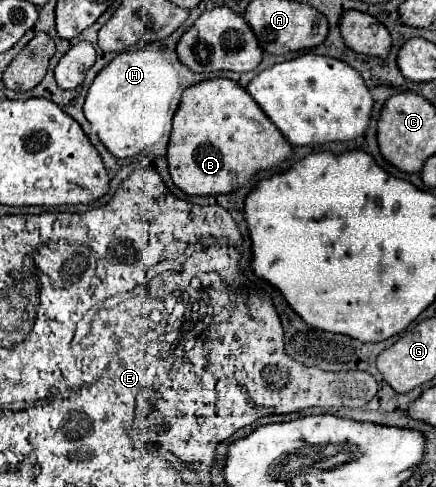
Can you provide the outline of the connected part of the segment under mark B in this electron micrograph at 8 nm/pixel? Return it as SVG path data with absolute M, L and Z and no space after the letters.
M212 78L194 84L184 92L184 98L180 100L180 110L176 110L166 160L170 176L182 192L190 196L214 196L230 194L242 188L254 174L282 164L292 156L292 152L294 150L288 144L288 140L280 134L280 130L276 130L276 126L272 126L272 122L260 110L260 106L252 102L246 88L228 78Z

